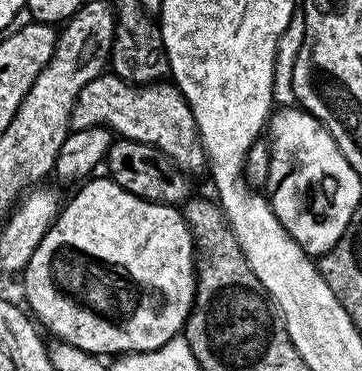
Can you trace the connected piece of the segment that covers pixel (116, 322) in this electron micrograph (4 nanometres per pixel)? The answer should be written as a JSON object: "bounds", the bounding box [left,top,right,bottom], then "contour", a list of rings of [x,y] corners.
{"bounds":[20,176,196,355],"contour":[[[101,176],[87,180],[79,188],[83,189],[67,205],[65,202],[61,206],[57,219],[54,220],[53,225],[44,235],[44,239],[40,239],[32,259],[26,264],[26,268],[20,277],[22,289],[26,292],[27,302],[25,301],[25,304],[35,322],[43,330],[46,328],[51,333],[51,338],[67,341],[69,345],[80,347],[80,351],[85,353],[121,355],[123,353],[156,351],[160,347],[164,347],[164,343],[168,343],[173,337],[179,336],[185,330],[190,309],[194,306],[194,282],[196,280],[194,275],[194,237],[190,233],[190,228],[186,225],[186,220],[182,217],[181,208],[173,205],[161,205],[155,201],[145,201],[128,191],[124,191],[124,187],[120,187],[115,181],[111,181],[109,176]]]}

